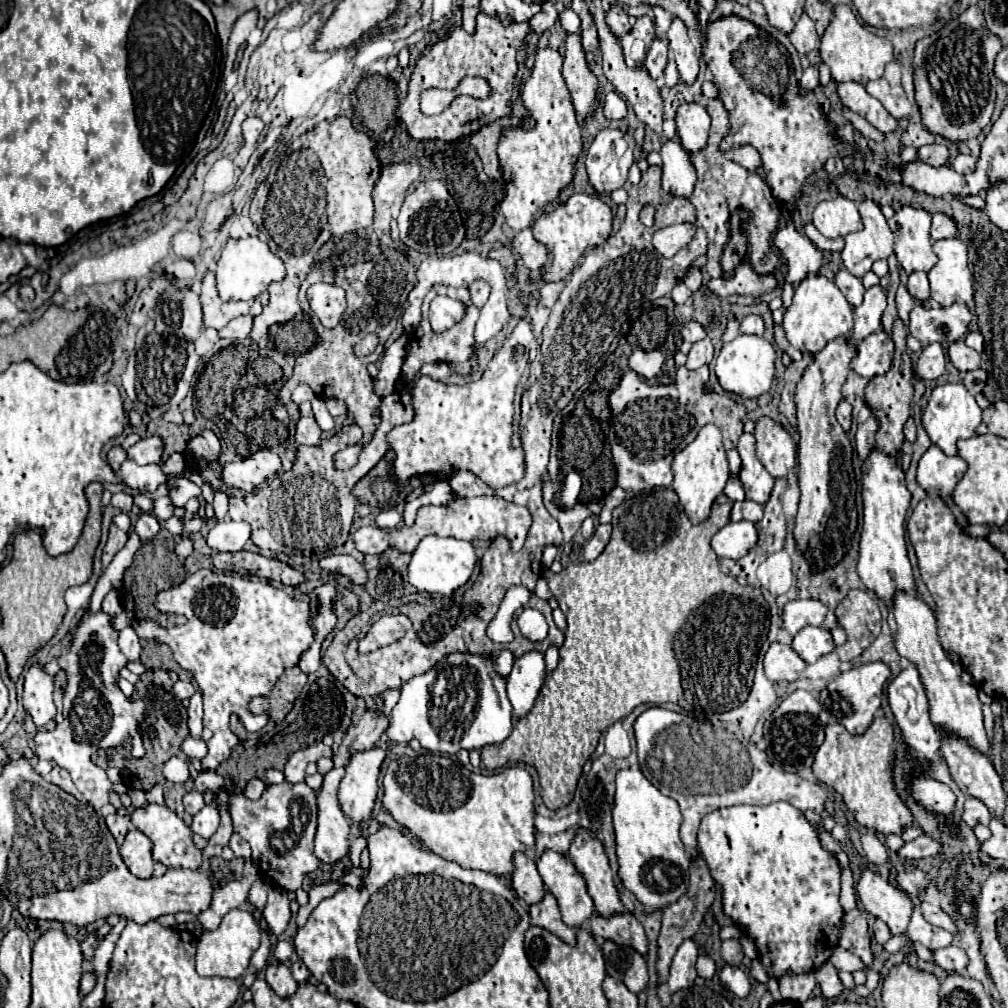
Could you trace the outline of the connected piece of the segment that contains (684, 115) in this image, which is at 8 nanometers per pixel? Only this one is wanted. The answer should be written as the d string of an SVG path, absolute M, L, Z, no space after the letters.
M684 104L676 112L676 130L684 150L694 154L708 144L710 116L700 104Z

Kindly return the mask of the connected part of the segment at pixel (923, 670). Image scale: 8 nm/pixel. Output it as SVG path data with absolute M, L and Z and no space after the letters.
M904 592L896 594L892 610L898 624L898 634L894 636L896 650L900 652L900 656L912 660L920 670L920 678L928 694L932 724L940 734L956 734L956 738L968 738L968 742L972 742L972 746L976 746L980 754L988 754L990 742L982 724L982 702L978 700L978 688L962 682L962 668L948 660L946 650L938 640L934 612L922 602L922 598L912 598Z

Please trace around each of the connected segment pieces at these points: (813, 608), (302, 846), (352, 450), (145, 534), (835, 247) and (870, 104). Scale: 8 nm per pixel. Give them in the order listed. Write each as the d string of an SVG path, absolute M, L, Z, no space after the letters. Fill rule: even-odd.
M818 600L788 602L784 606L782 620L784 620L786 632L792 636L796 636L804 626L818 626L818 628L826 628L826 630L840 628L840 624L836 622L836 614Z
M274 784L266 788L260 800L248 800L242 794L230 796L232 822L236 832L252 846L252 858L260 868L260 876L284 890L298 890L306 874L320 864L312 850L316 836L316 792L306 784ZM240 828L244 832L240 832ZM246 830L254 832L246 832Z
M350 446L342 452L336 454L336 468L350 468L356 464L358 460L358 454L360 454L360 446Z
M144 512L144 514L138 518L138 522L134 524L134 532L138 534L140 542L146 544L146 542L152 542L152 540L156 538L156 534L160 532L160 524L158 524L156 516Z
M806 224L806 236L820 248L820 250L828 250L828 252L840 252L844 248L844 238L838 240L830 240L824 238L812 224Z
M844 82L838 84L838 96L844 106L848 106L852 112L866 118L876 130L880 132L892 132L898 128L898 120L892 118L884 106L866 92L866 88L858 82Z

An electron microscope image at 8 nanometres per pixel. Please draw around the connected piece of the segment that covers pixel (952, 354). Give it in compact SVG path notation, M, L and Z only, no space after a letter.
M964 340L952 342L948 346L948 358L960 372L970 372L980 368L980 354L964 344Z

